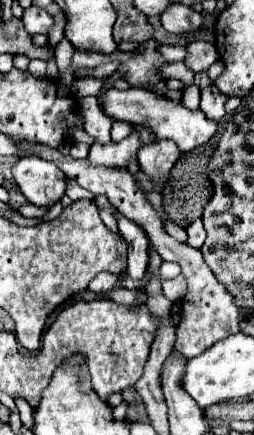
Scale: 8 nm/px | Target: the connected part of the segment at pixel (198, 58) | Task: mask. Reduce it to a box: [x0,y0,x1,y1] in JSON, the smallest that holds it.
[184,41,218,73]

